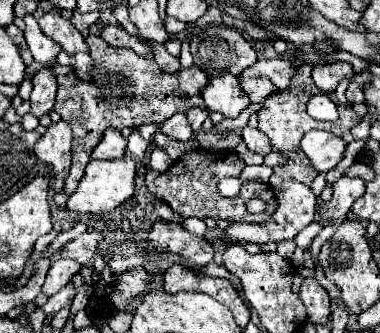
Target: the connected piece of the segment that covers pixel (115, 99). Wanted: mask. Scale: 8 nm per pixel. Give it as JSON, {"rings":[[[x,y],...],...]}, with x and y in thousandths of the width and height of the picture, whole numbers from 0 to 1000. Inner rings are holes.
{"rings":[[[266,117],[266,141],[287,141],[287,177],[261,189],[261,231],[255,231],[261,243],[255,243],[255,255],[250,249],[239,255],[239,249],[224,249],[224,243],[203,243],[197,249],[197,243],[187,243],[200,240],[187,201],[161,198],[155,192],[137,198],[150,240],[166,240],[161,249],[176,249],[176,255],[161,255],[155,249],[150,303],[145,303],[139,333],[155,339],[161,357],[176,363],[187,375],[187,387],[192,387],[192,447],[187,447],[192,489],[187,489],[187,514],[182,514],[176,544],[171,544],[168,556],[171,580],[179,589],[189,586],[197,568],[203,568],[203,550],[213,544],[213,532],[224,520],[224,502],[239,483],[239,453],[261,429],[261,417],[271,411],[271,393],[276,387],[329,387],[329,381],[361,387],[361,381],[371,381],[382,369],[429,369],[450,345],[461,345],[461,339],[492,339],[508,321],[539,327],[539,303],[529,291],[529,267],[545,255],[550,231],[524,201],[476,207],[461,225],[445,225],[445,219],[429,219],[413,201],[408,177],[371,177],[350,153],[292,141],[271,117]],[[313,189],[329,189],[329,195],[313,195]],[[276,267],[282,267],[282,315],[287,321],[271,321],[276,315]],[[461,267],[492,273],[497,279],[497,297],[461,291],[455,285]],[[208,285],[224,285],[224,303],[229,309],[245,297],[245,309],[239,315],[176,315],[187,303],[203,303]]]}

